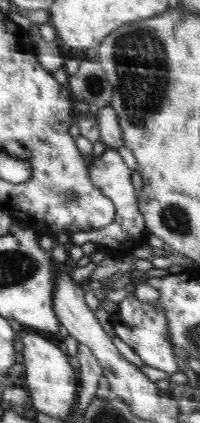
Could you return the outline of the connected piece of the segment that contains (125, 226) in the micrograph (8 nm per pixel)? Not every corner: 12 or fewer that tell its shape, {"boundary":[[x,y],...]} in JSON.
{"boundary":[[108,147],[91,181],[115,202],[106,228],[70,234],[69,245],[123,258],[138,247],[145,218],[130,169]]}

